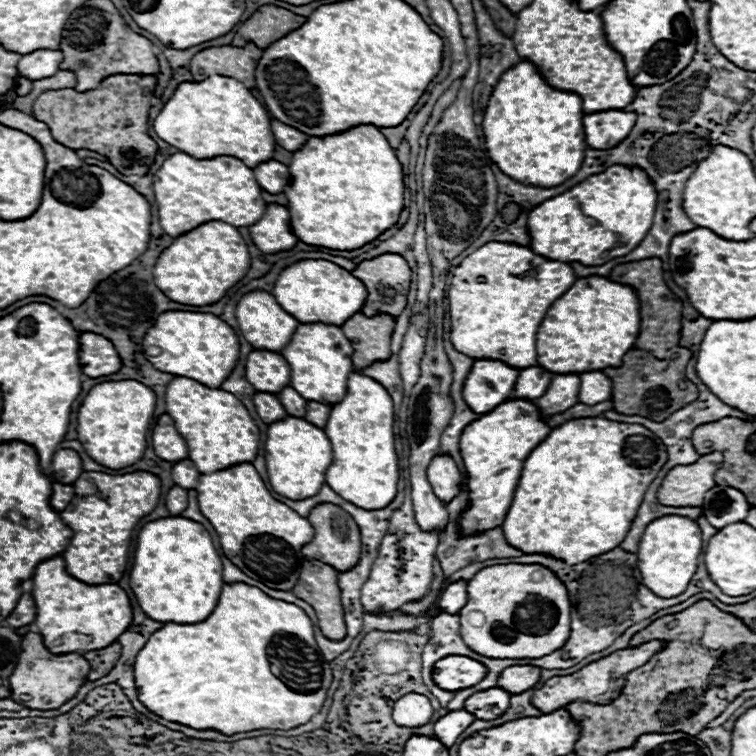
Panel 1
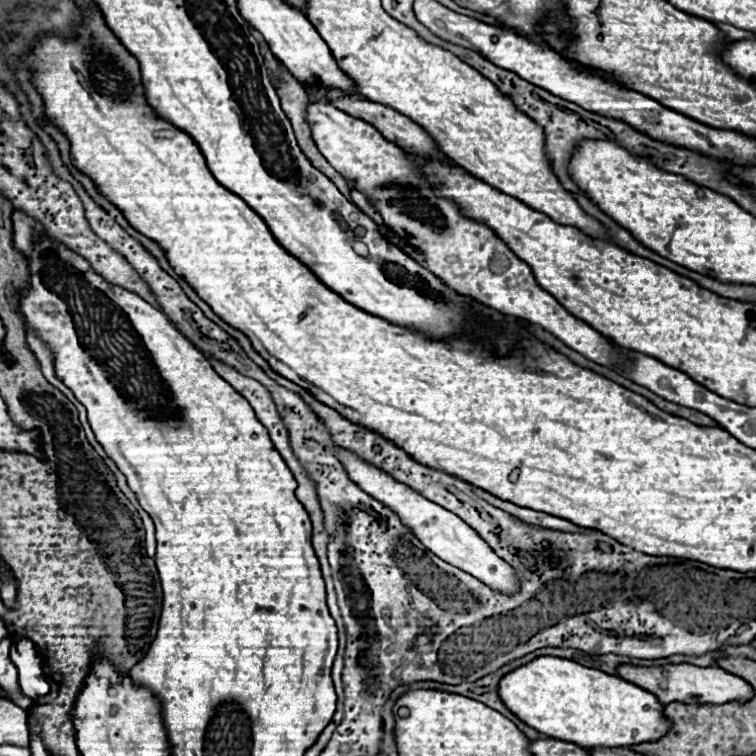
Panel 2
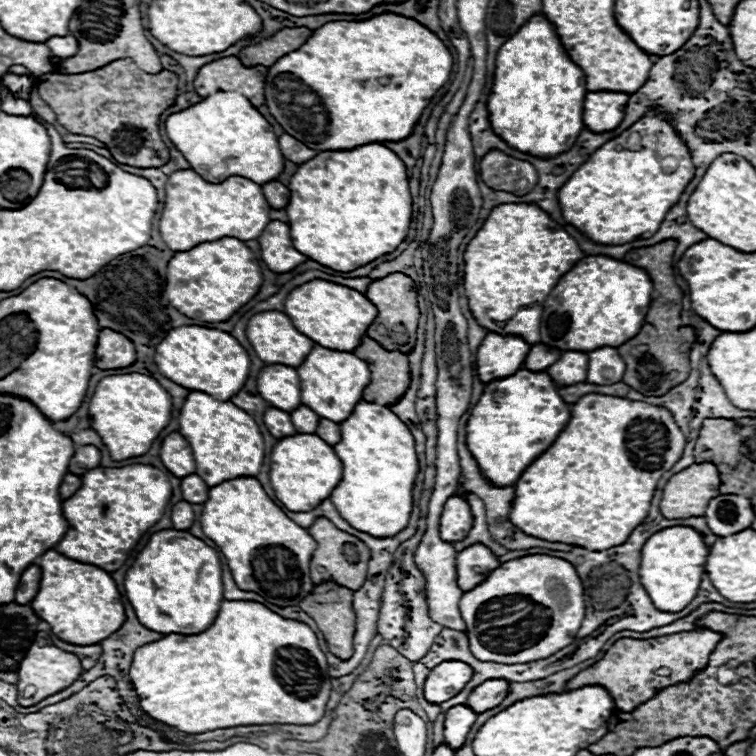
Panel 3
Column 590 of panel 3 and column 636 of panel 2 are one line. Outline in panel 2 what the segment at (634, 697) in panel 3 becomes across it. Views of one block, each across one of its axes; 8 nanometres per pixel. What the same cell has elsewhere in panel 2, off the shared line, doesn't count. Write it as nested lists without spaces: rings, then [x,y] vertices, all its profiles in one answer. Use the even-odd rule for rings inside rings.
[[[620,664],[616,668],[616,674],[624,680],[652,692],[664,706],[670,702],[682,702],[682,704],[726,704],[734,700],[750,700],[752,688],[738,676],[732,676],[730,672],[718,668],[718,666],[694,666],[694,664],[668,664],[668,666],[632,666],[632,664]]]

